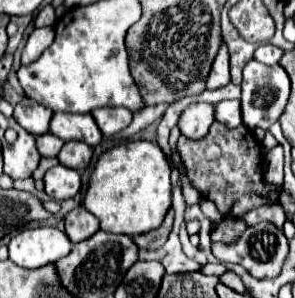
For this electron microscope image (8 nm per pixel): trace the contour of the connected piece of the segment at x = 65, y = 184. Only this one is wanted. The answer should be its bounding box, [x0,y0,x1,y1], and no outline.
[45,165,81,201]

